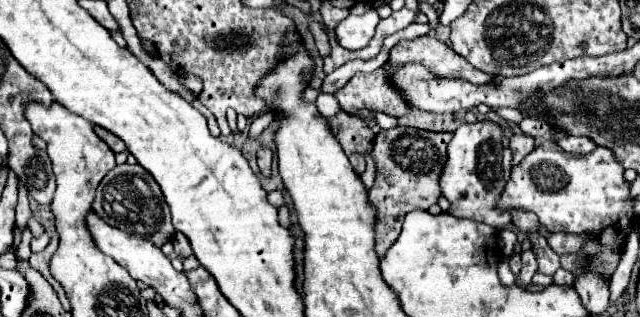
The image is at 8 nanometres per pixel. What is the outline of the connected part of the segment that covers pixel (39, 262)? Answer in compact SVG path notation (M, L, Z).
M51 236L51 240L49 240L47 248L45 248L43 252L31 254L31 258L29 258L29 264L31 264L37 272L41 272L41 274L45 276L45 280L47 280L47 282L49 282L49 278L51 278L51 272L49 272L49 260L51 260L53 252L57 250L57 242L59 242L59 240Z

